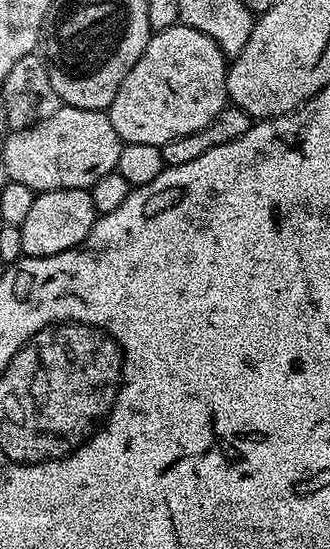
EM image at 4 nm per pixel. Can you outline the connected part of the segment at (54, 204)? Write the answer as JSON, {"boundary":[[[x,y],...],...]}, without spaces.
{"boundary":[[[42,190],[27,220],[20,226],[23,236],[23,255],[27,258],[46,258],[59,252],[76,250],[88,239],[91,228],[99,215],[95,204],[91,204],[88,190]]]}

